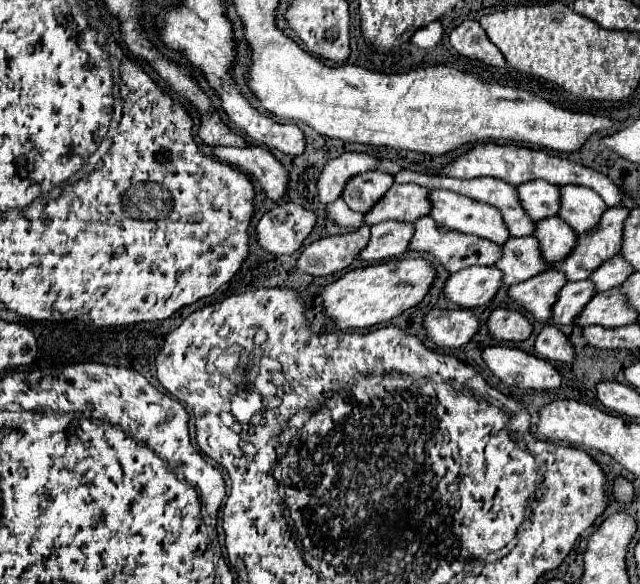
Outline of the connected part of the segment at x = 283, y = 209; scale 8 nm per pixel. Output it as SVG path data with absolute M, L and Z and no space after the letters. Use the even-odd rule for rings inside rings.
M282 202L266 212L256 226L258 244L270 254L294 254L316 224L314 212L300 204Z

